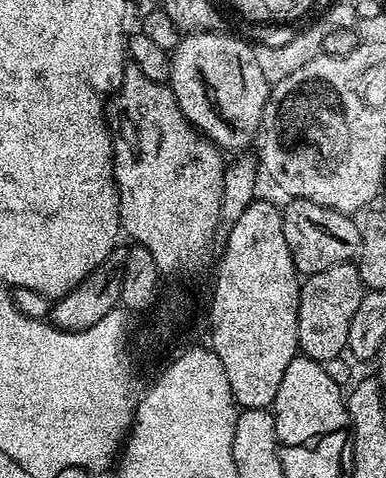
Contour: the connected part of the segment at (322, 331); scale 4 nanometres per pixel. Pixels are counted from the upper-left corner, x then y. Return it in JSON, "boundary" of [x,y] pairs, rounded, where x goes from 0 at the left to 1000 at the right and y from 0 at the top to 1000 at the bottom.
{"boundary":[[[915,546],[860,552],[860,561],[839,561],[839,569],[790,575],[788,588],[772,600],[772,728],[790,747],[842,762],[863,749],[889,747],[902,711],[902,678],[912,678],[912,661],[933,640],[943,613],[938,579]]]}

